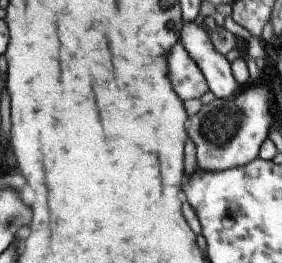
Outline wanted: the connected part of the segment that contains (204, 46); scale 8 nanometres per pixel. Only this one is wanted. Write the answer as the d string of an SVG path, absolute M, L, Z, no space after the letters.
M182 22L178 41L202 72L210 93L222 99L236 95L239 85L232 77L230 63L214 51L203 25Z

